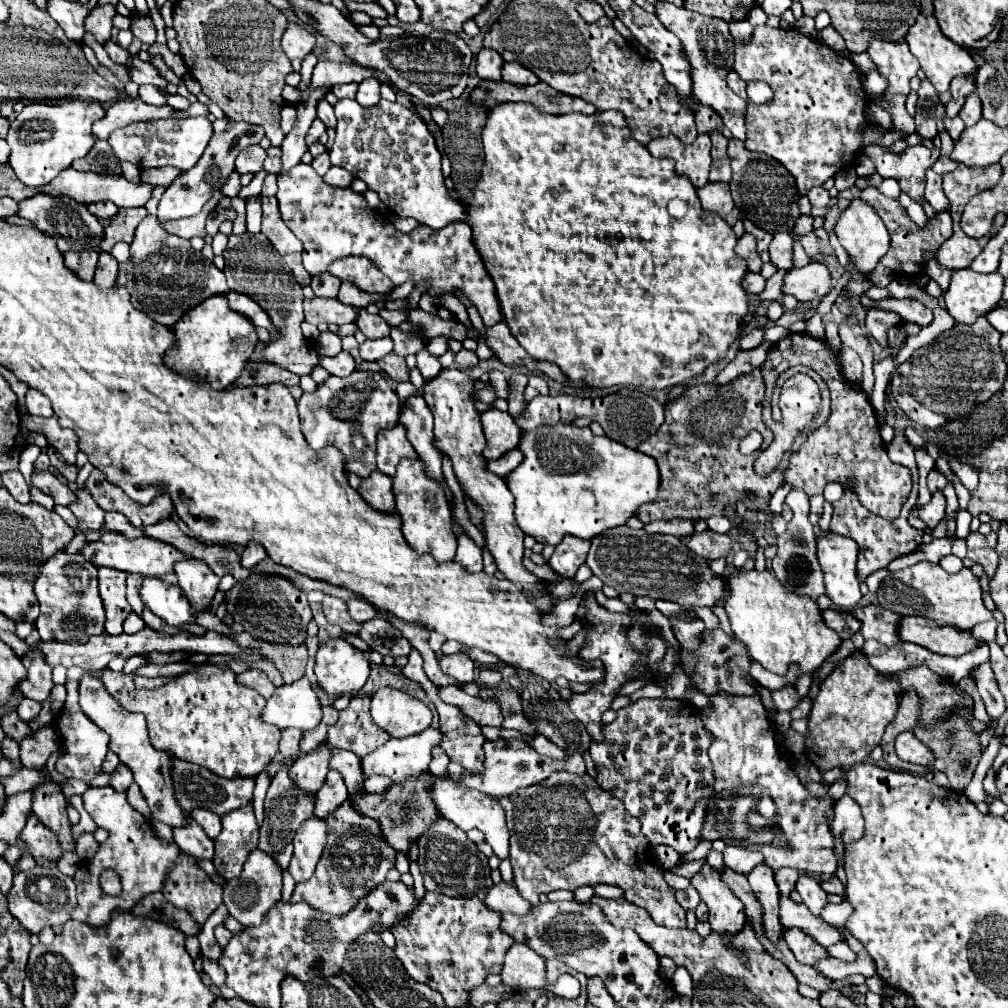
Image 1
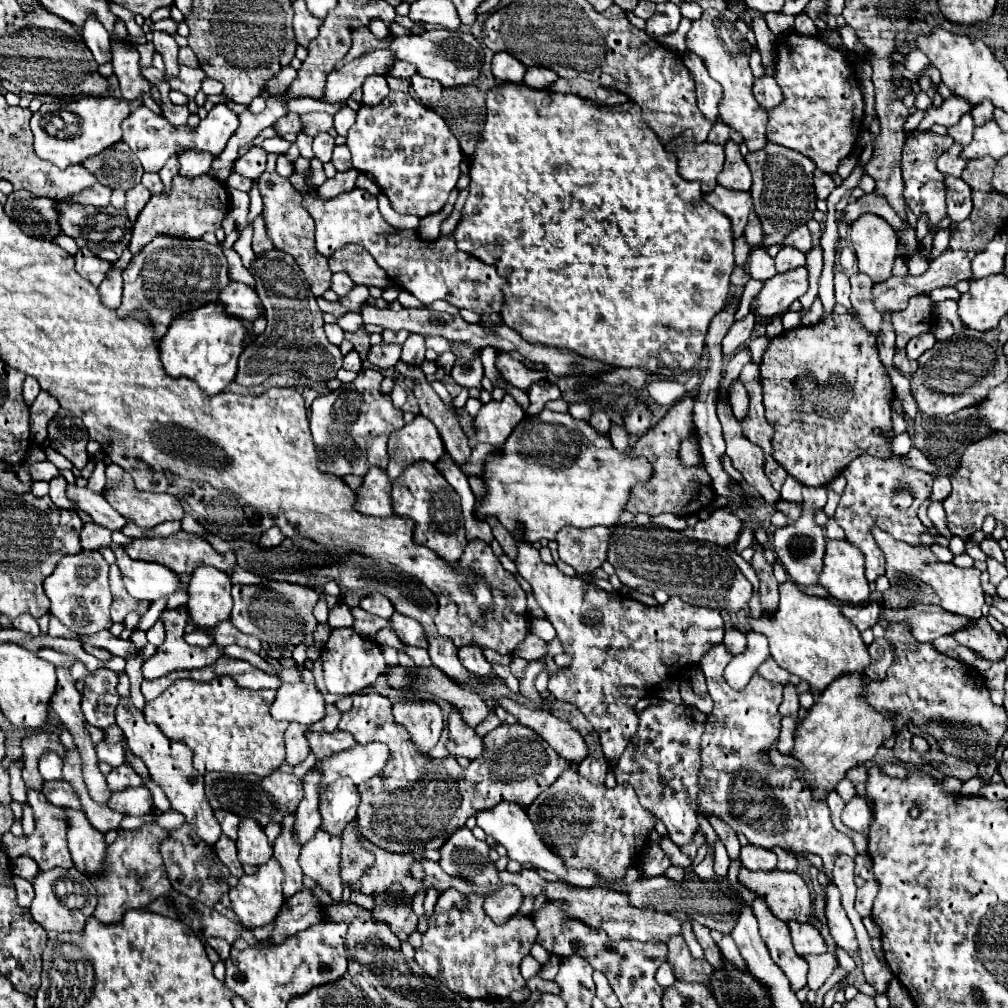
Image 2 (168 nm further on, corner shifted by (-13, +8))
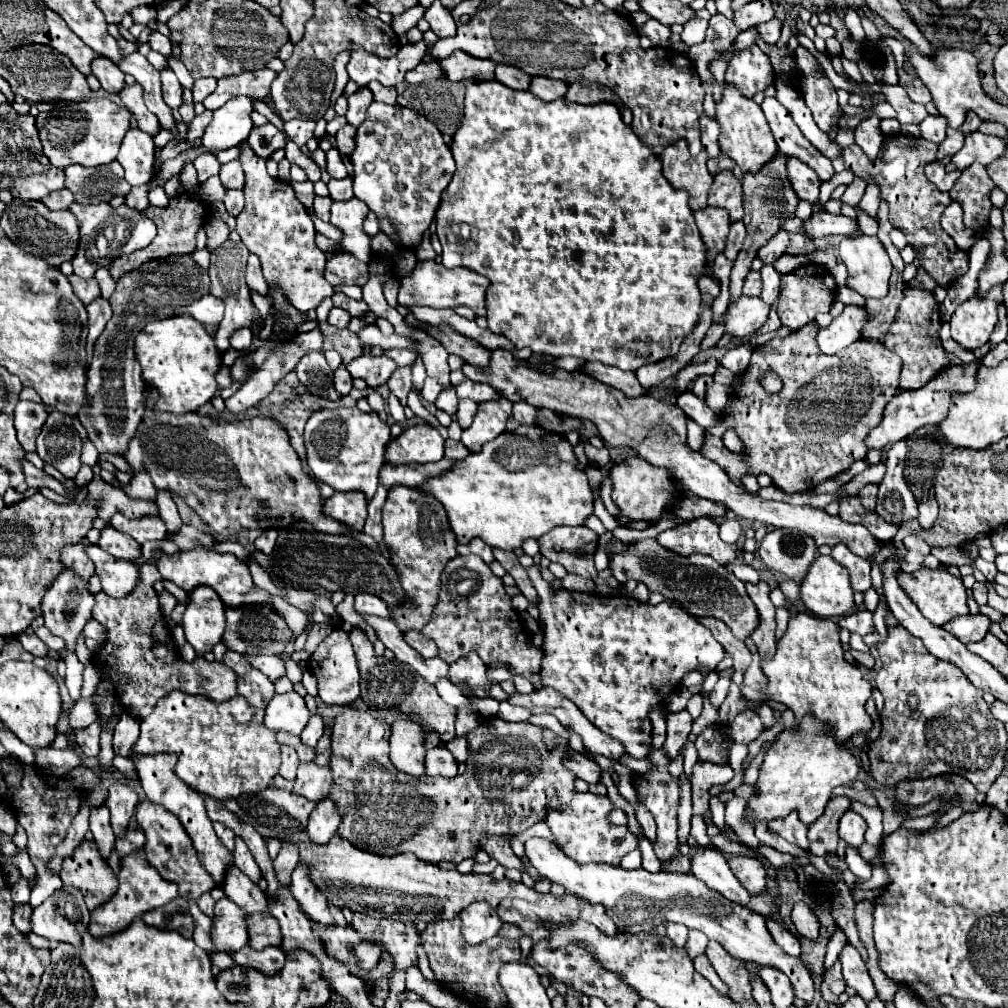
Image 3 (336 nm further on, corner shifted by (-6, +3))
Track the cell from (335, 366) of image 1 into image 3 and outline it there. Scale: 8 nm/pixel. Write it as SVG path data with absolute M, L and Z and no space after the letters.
M339 365L337 371L333 371L333 385L339 395L349 395L353 385L351 385L351 373L347 371L345 365Z

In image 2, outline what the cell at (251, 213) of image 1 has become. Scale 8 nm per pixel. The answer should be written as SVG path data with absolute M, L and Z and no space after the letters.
M258 216L254 220L254 238L252 238L252 250L256 254L266 254L268 250L272 250L272 242L266 238L266 228L264 228L264 220L262 216Z

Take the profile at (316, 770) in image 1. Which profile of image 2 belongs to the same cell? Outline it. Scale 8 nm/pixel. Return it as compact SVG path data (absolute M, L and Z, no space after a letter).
M310 770L304 776L304 800L298 806L296 822L292 826L292 834L294 834L294 840L298 846L304 846L308 840L312 840L312 836L320 828L320 812L318 812L320 778L322 778L322 774L316 770Z

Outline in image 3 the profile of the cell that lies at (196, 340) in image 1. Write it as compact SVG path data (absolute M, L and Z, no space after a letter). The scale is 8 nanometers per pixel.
M177 315L145 325L135 339L135 353L143 369L143 379L159 389L159 399L155 403L157 411L179 415L197 411L217 393L215 375L221 369L221 351L215 347L215 337L189 315Z

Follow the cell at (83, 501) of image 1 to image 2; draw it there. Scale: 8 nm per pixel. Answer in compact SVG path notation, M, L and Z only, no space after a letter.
M94 522L84 524L80 532L80 544L82 544L82 550L98 552L100 548L106 548L112 544L112 532L108 532L106 528L100 528Z

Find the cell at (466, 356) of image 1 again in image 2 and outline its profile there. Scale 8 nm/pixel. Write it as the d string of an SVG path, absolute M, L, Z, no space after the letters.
M468 360L470 364L470 370L462 370L460 364L454 366L452 370L452 378L458 386L462 388L478 388L482 390L482 376L484 376L484 368L482 368L482 362L480 360Z

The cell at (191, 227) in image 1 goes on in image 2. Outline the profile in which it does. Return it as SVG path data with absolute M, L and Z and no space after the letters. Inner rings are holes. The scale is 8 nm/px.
M210 174L196 176L196 178L186 178L186 176L174 176L172 180L172 190L168 196L152 196L148 204L142 208L142 212L136 218L134 230L132 230L132 240L128 244L128 250L132 256L144 248L144 244L152 242L156 236L186 236L186 238L202 238L206 232L214 232L220 228L220 222L224 218L226 206L222 200L228 200L226 188L218 184ZM206 194L206 200L204 196Z

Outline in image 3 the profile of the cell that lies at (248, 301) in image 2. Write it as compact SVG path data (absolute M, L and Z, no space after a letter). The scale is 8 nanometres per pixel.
M213 295L201 297L193 305L185 307L185 311L193 319L201 321L205 327L217 327L221 323L221 319L223 319L223 303L219 301L219 297L213 297Z

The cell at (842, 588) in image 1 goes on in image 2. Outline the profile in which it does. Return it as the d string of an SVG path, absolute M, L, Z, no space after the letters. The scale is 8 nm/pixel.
M828 540L824 568L818 580L830 598L844 604L864 604L870 596L868 580L864 578L864 556L846 540Z

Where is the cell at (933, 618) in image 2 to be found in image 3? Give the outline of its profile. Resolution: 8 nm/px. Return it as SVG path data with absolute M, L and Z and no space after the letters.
M965 615L945 623L943 629L967 645L971 641L981 641L989 631L989 625L991 625L991 619L985 615Z

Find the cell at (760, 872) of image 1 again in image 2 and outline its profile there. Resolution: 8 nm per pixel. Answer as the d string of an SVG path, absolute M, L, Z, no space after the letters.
M756 898L752 902L752 912L760 924L760 934L770 950L772 960L782 968L782 972L788 976L792 984L792 992L798 992L800 988L806 986L806 972L808 964L794 952L790 932L786 922L778 920L772 916L768 906L764 904L762 898Z

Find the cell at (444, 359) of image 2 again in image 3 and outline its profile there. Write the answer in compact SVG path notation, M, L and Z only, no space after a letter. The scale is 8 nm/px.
M427 377L427 379L425 379L425 385L423 385L423 389L421 389L421 397L423 397L425 401L431 401L431 403L433 403L441 391L443 391L443 385L441 385L437 379Z

